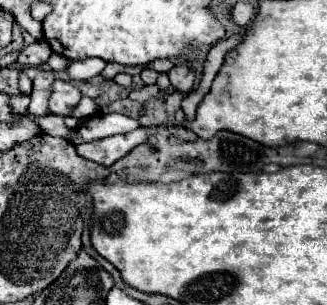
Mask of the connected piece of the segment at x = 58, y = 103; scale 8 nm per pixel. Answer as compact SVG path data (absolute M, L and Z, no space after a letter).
M56 79L52 85L52 97L50 97L50 111L62 117L70 115L70 109L78 105L78 99L82 99L82 93L70 85L68 81Z

